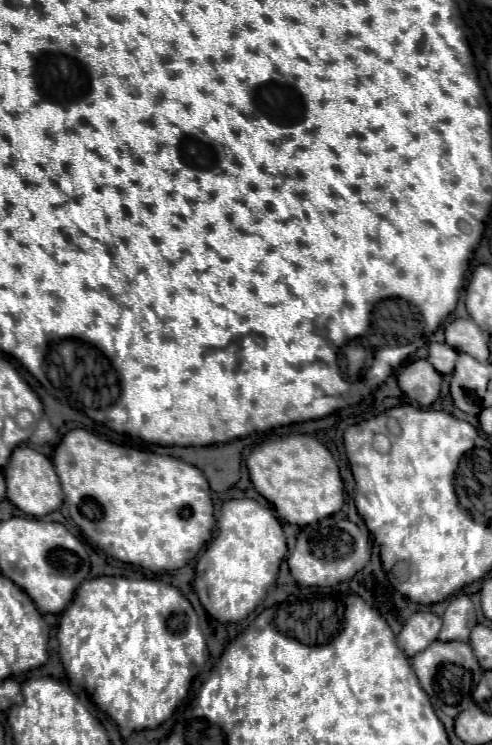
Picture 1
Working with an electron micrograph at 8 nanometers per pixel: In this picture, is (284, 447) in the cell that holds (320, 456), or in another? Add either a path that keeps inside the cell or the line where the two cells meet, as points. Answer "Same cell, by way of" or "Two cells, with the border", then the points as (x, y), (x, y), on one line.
Same cell, by way of (303, 454)

